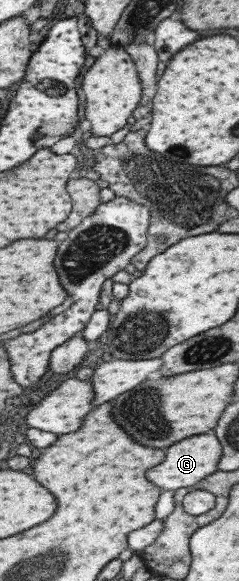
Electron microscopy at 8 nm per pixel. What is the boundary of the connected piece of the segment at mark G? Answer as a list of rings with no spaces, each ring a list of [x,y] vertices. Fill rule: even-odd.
[[[213,432],[191,436],[166,448],[165,462],[150,470],[150,480],[154,480],[163,490],[176,492],[181,488],[195,489],[207,476],[219,470],[223,454],[221,440]]]

